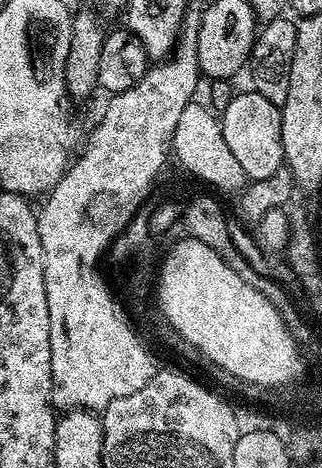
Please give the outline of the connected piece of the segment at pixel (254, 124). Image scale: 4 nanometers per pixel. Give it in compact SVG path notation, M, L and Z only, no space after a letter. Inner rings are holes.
M246 90L238 91L231 98L231 106L220 113L223 138L227 142L231 154L243 166L243 174L250 181L271 178L275 170L282 168L285 162L283 154L283 138L281 137L281 109L276 104L267 102L263 94Z

